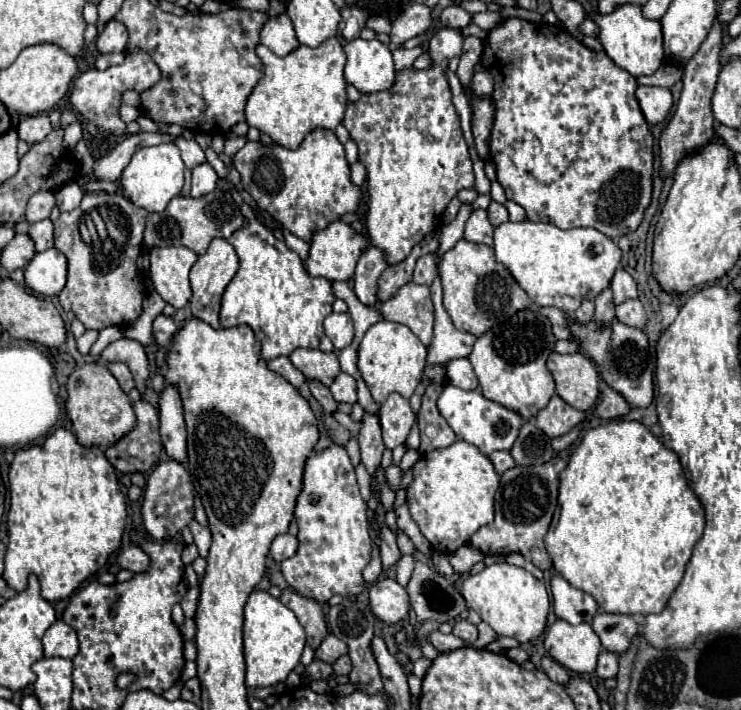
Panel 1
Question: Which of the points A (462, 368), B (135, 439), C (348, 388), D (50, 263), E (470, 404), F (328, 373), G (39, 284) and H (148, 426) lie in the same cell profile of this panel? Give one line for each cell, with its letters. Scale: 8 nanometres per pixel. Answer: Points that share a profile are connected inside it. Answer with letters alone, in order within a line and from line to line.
A
B H
C
D G
E
F

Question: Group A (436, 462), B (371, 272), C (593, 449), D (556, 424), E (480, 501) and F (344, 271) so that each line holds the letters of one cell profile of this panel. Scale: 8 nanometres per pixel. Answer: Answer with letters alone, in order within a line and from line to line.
A E
B
C
D
F

